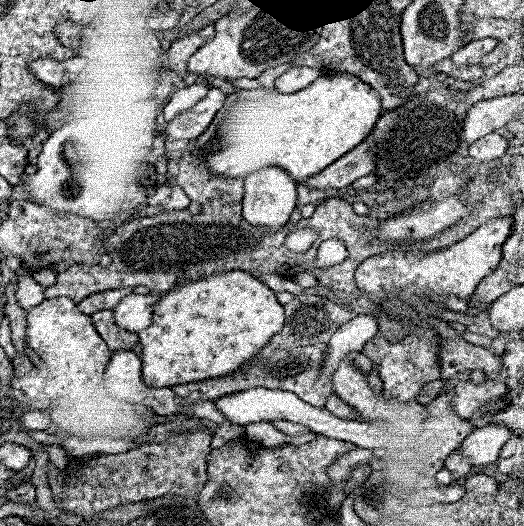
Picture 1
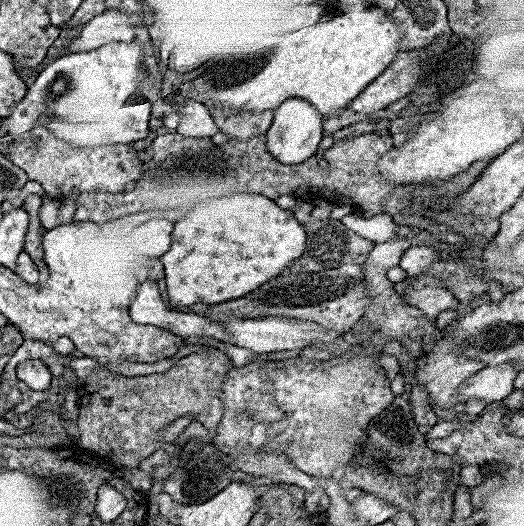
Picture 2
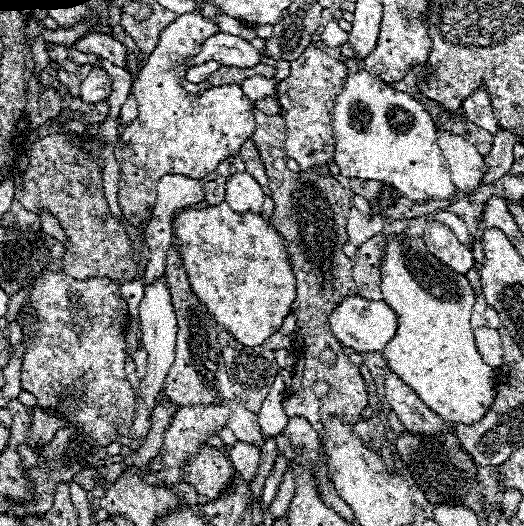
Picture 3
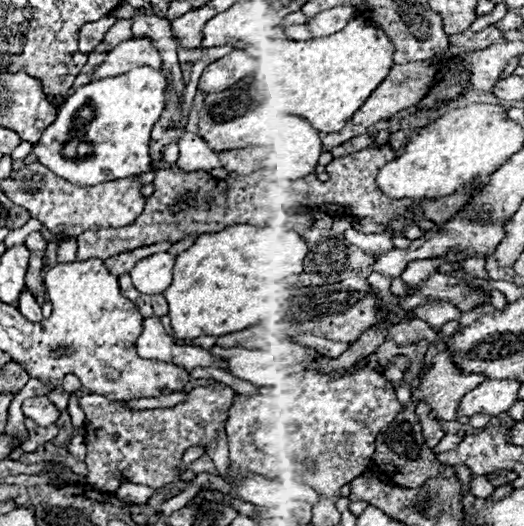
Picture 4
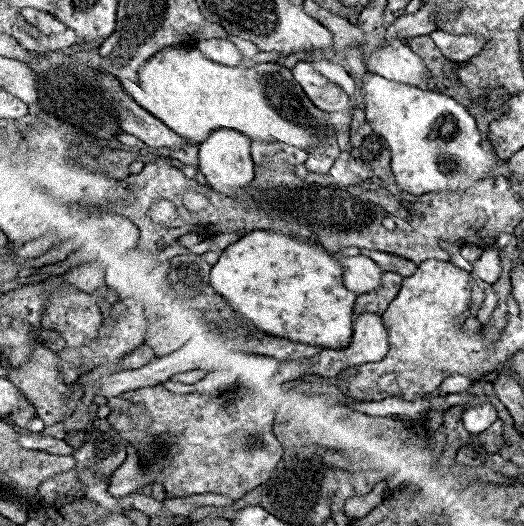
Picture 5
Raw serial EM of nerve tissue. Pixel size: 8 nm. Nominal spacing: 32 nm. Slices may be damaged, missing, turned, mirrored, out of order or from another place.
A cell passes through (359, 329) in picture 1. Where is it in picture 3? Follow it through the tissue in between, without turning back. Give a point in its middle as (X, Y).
(245, 427)

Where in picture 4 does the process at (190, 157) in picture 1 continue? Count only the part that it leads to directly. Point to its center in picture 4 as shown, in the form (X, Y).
(241, 162)

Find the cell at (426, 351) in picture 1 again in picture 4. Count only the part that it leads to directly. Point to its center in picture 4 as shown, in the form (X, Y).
(437, 312)

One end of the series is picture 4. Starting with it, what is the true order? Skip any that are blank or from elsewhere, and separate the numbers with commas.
4, 2, 3, 5, 1

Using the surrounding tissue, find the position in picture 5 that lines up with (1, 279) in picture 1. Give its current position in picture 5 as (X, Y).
(514, 253)

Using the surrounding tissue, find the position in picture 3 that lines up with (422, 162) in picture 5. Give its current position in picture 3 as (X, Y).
(366, 148)

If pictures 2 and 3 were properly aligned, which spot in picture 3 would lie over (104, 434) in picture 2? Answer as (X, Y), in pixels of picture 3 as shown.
(43, 160)

